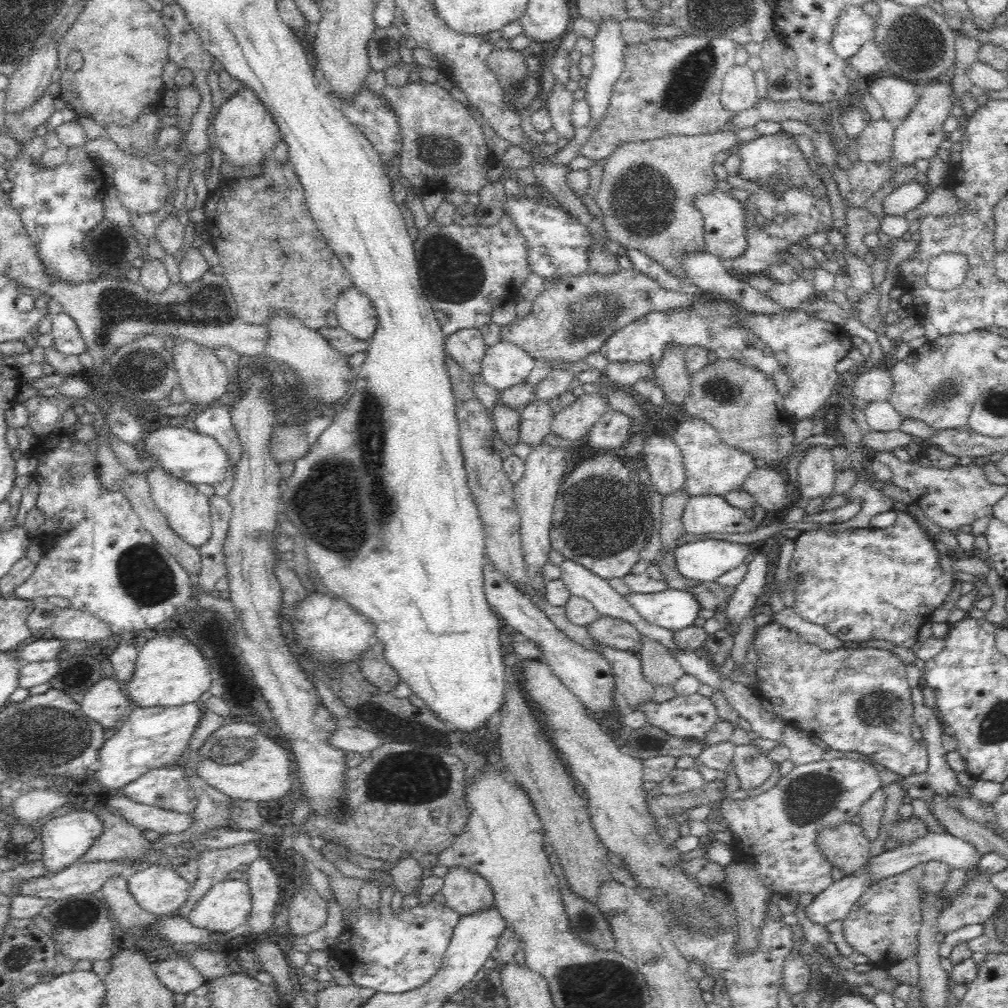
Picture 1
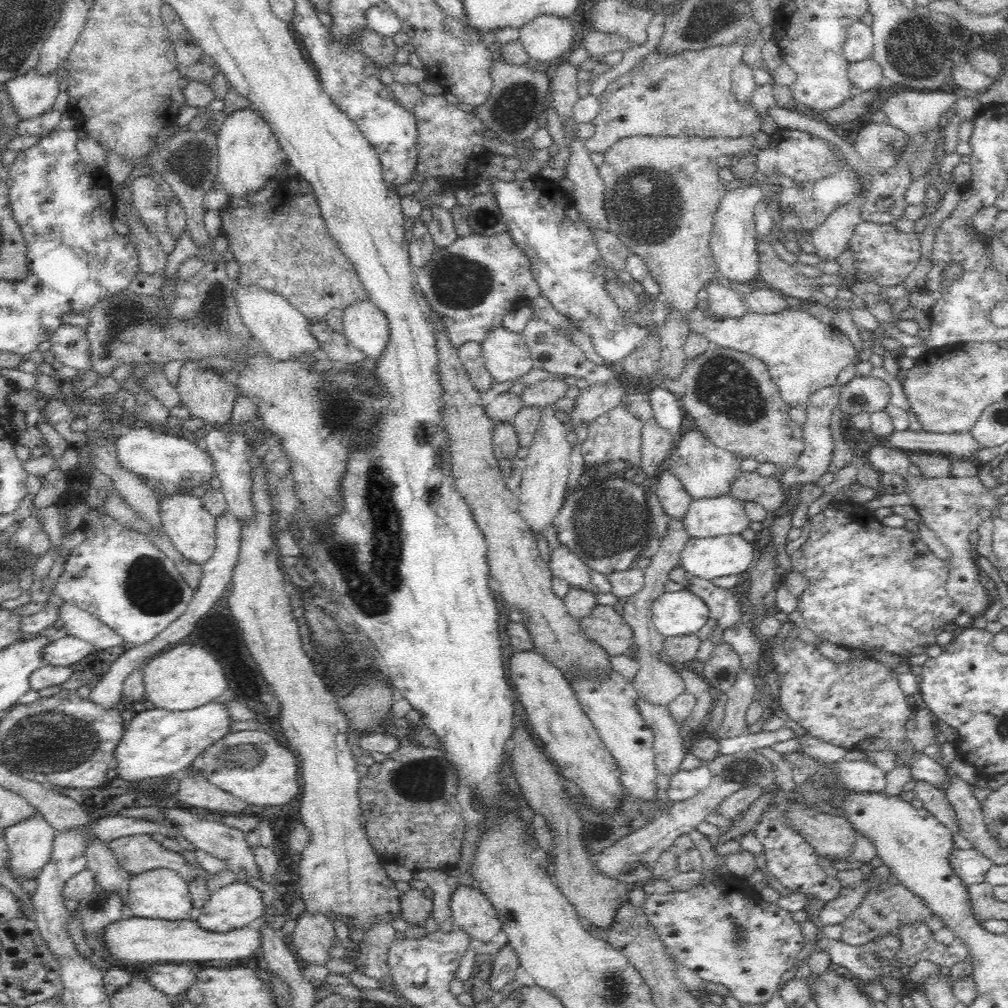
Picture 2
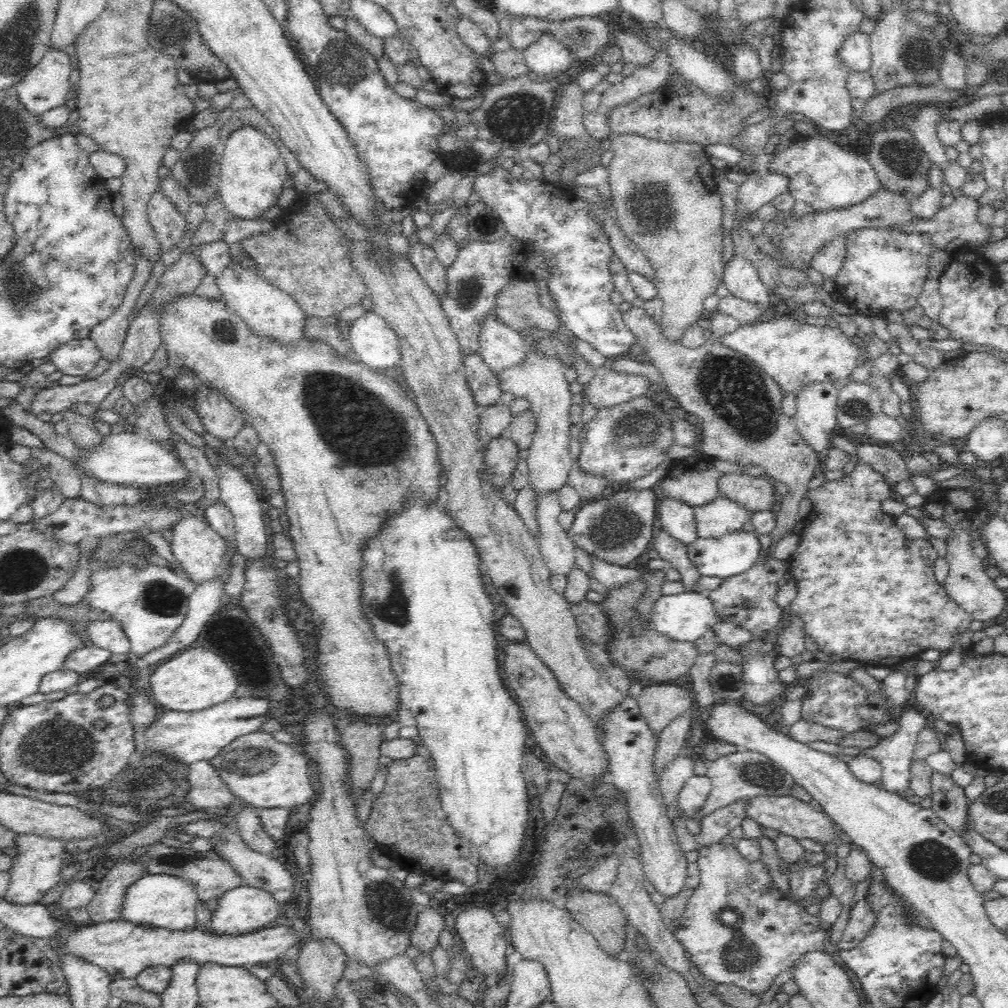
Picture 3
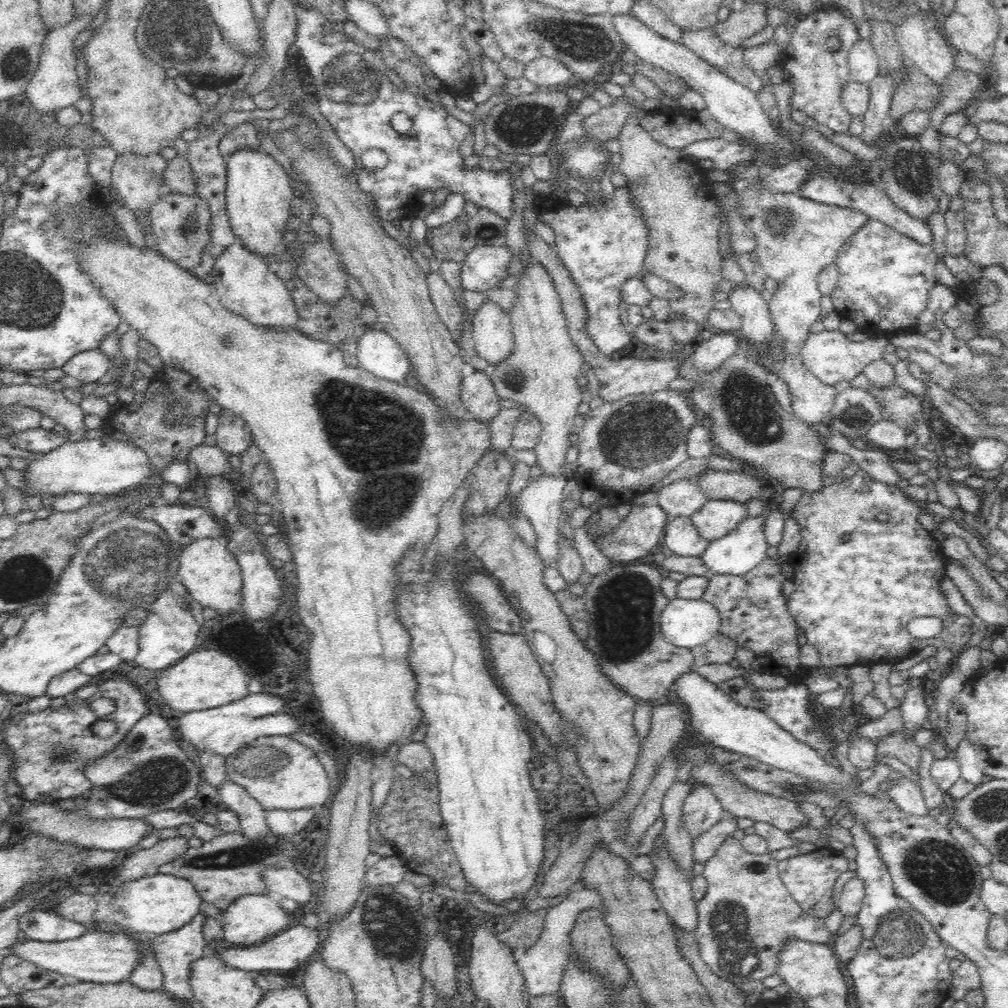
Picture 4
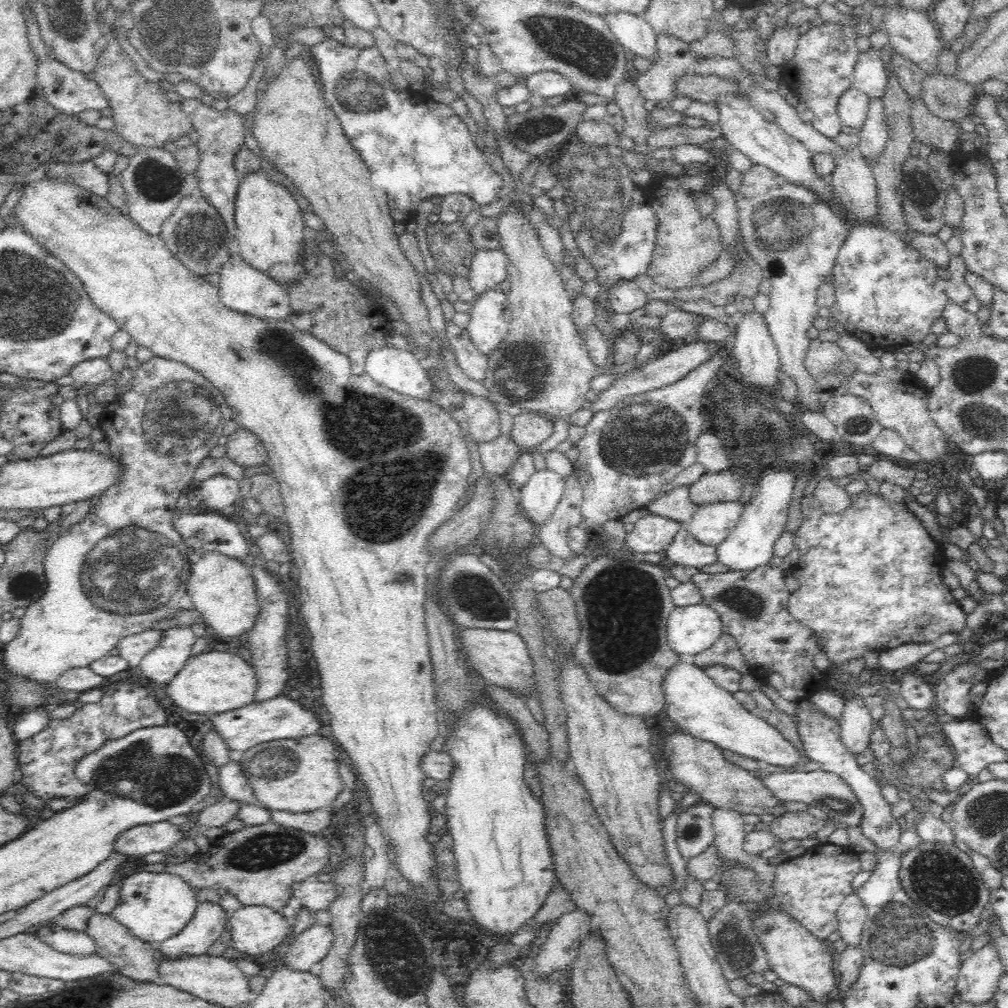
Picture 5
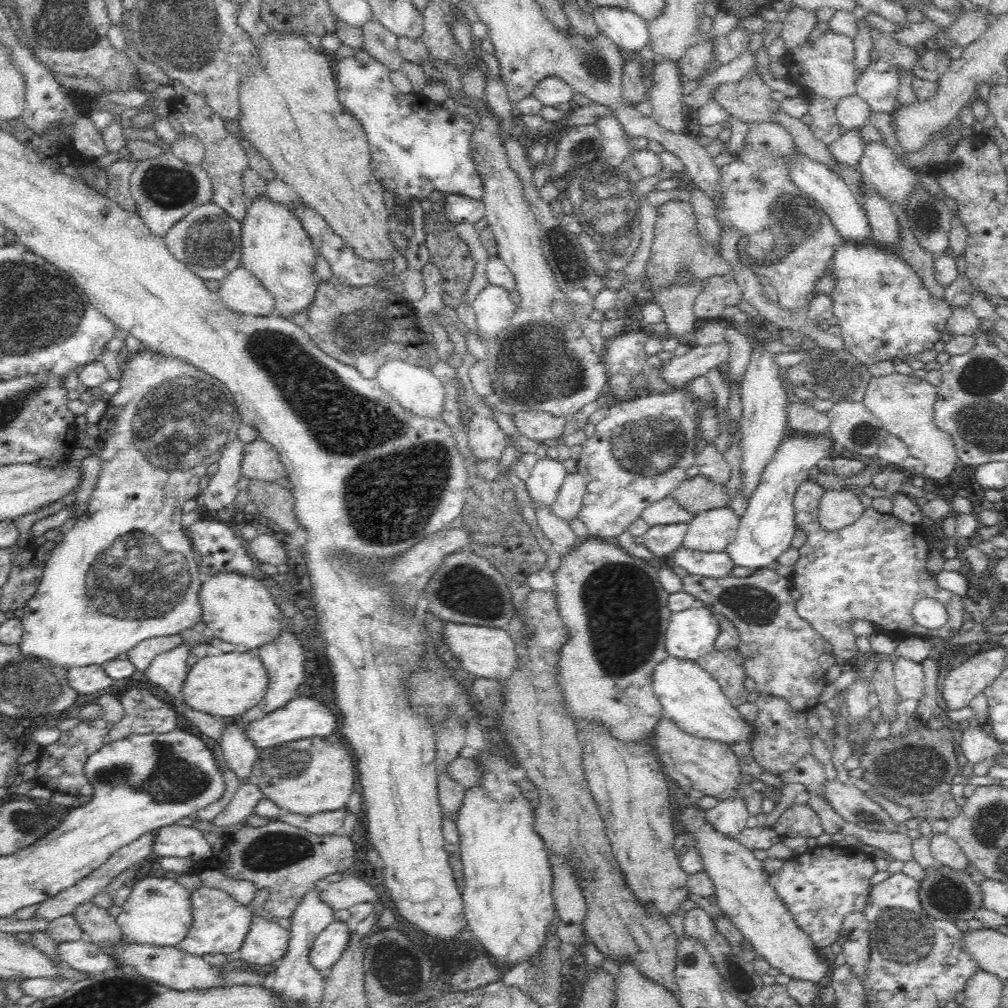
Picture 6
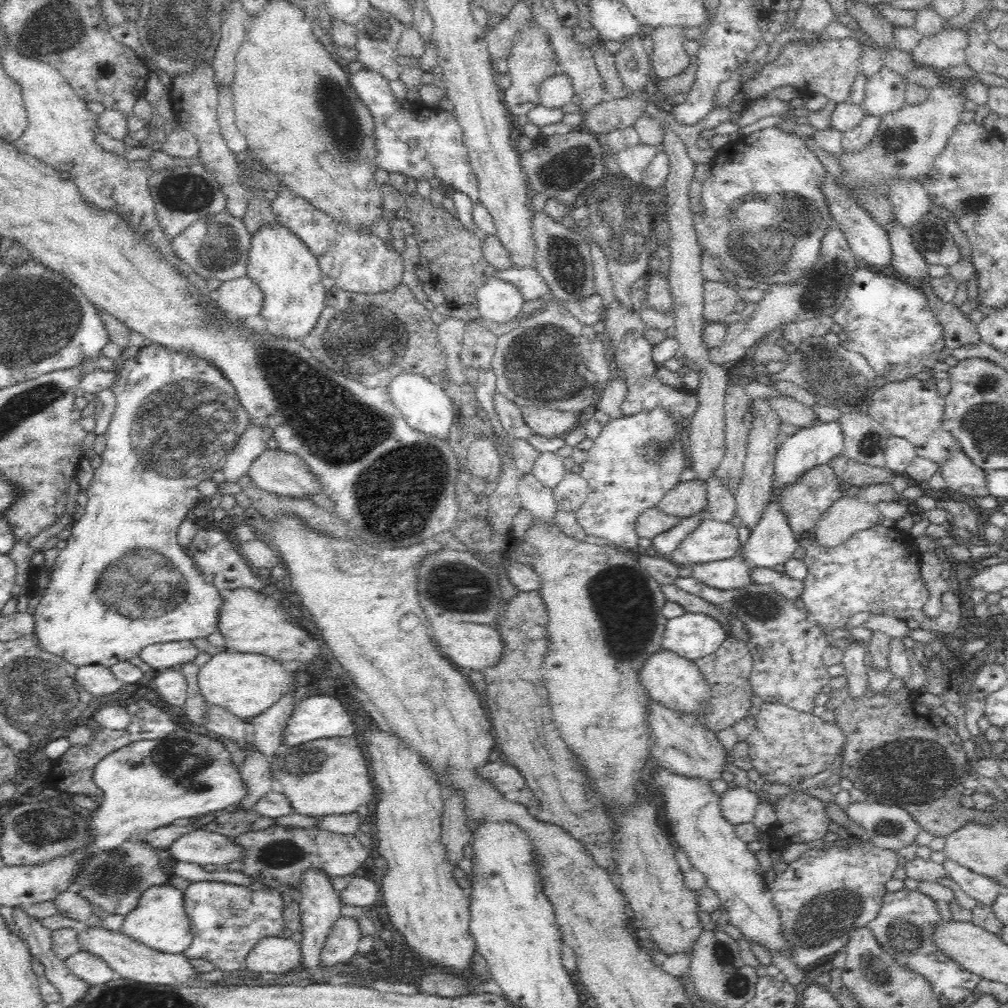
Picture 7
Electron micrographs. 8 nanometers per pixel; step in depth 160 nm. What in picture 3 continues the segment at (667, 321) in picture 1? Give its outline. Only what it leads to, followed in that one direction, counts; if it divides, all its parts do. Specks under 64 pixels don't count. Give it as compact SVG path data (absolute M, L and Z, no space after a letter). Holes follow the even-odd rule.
M498 166L493 172L479 175L472 190L480 195L483 204L498 214L508 235L521 242L534 240L534 251L545 252L552 273L547 297L556 299L566 328L575 338L588 342L604 358L614 358L630 348L636 348L636 337L623 321L623 307L610 300L616 290L614 275L610 271L611 262L616 256L602 218L606 214L613 219L616 216L612 188L602 186L603 200L590 205L565 186L533 178L527 181L517 179L510 171Z

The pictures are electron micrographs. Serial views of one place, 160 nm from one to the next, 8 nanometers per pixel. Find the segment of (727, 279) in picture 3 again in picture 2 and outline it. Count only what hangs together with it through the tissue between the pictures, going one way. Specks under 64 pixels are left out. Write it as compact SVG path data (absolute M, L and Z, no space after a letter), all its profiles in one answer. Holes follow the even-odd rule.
M753 185L727 190L724 194L720 208L718 208L718 214L716 214L716 226L714 226L710 239L711 251L713 252L720 278L728 279L736 284L752 285L752 287L760 285L755 210L768 197L766 188Z

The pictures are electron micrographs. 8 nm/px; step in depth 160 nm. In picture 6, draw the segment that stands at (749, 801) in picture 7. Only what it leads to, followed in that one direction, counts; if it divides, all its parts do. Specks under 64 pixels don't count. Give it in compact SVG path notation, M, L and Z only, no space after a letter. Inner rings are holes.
M732 796L721 800L714 808L705 814L707 821L718 831L730 838L735 838L747 827L750 816L746 807L746 799L741 796Z

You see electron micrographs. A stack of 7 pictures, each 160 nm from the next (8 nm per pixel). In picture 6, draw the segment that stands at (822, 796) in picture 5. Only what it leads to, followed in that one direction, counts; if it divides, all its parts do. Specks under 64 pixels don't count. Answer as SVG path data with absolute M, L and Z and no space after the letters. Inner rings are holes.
M836 780L828 781L823 786L823 791L829 805L846 822L853 822L871 831L898 833L899 824L892 819L892 816L856 787L844 785Z

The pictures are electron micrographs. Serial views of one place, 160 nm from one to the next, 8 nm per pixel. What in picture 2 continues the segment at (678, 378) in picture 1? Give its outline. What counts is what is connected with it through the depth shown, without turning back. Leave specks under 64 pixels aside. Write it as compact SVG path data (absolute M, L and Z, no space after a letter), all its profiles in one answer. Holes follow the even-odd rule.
M754 135L738 140L730 138L668 138L668 137L629 137L622 138L604 153L604 164L599 176L606 186L606 215L612 231L628 248L644 261L653 280L658 284L660 297L666 302L668 314L659 328L661 357L659 368L666 376L678 376L686 361L683 346L691 331L689 314L697 308L698 293L706 290L710 282L719 278L715 258L710 247L710 239L716 214L727 192L719 181L716 160L720 156L739 155L750 152L755 145Z

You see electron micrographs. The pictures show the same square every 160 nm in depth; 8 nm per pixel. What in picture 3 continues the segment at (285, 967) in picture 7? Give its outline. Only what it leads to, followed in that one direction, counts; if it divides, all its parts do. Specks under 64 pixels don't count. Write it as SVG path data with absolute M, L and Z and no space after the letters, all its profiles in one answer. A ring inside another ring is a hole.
M253 886L234 887L219 900L218 909L211 919L211 932L216 935L243 935L268 928L283 913L281 904L272 893Z

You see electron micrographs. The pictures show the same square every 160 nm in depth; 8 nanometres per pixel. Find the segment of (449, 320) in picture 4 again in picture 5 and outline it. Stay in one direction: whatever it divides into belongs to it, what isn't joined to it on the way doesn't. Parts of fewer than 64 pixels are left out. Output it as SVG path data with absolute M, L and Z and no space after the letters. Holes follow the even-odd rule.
M454 322L446 327L451 347L454 349L458 364L470 380L483 382L489 355L482 354L471 341L467 330L461 330Z

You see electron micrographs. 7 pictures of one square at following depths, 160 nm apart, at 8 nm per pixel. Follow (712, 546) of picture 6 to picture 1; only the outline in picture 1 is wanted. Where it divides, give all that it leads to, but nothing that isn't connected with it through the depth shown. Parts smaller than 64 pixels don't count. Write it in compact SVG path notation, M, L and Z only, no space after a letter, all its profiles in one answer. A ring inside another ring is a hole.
M702 495L688 498L682 522L693 538L704 534L738 534L758 527L743 510L730 506L722 495Z

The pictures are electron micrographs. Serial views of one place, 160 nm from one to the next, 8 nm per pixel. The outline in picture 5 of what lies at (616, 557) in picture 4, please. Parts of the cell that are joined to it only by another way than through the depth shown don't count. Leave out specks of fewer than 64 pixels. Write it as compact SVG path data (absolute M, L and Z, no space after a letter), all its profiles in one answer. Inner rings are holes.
M648 514L627 534L627 548L633 552L666 552L681 529L681 523Z

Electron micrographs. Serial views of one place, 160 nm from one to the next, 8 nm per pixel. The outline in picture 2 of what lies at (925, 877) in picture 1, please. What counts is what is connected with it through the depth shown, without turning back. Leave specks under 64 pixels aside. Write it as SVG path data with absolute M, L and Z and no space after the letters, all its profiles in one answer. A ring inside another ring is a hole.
M898 881L893 885L879 883L868 888L861 904L841 922L840 942L850 946L862 946L870 940L886 936L888 932L899 934L898 926L900 924L927 920L930 916L930 910L916 896L912 895L912 892L908 891L902 883Z

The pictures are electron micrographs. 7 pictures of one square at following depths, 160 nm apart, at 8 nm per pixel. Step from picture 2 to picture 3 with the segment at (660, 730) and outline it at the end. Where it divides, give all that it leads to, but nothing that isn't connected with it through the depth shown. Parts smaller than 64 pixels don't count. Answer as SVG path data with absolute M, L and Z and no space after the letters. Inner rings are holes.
M687 757L676 758L672 766L668 766L662 780L659 782L660 793L662 793L662 801L666 807L666 816L670 822L674 824L679 821L682 813L679 808L679 794L681 788L684 788L686 781L694 774L695 761Z

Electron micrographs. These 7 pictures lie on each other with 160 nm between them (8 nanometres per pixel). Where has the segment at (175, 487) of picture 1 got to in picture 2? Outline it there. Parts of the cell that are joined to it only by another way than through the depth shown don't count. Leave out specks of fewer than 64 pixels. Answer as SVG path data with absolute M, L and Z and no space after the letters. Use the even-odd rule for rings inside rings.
M174 491L172 495L168 495L159 500L159 511L161 514L161 529L169 536L174 548L186 558L198 565L204 566L214 554L215 551L215 524L213 514L203 505L199 497L188 492Z

